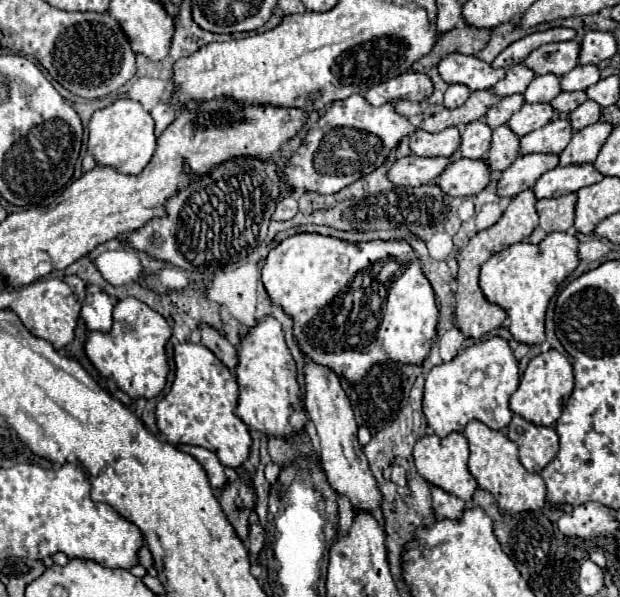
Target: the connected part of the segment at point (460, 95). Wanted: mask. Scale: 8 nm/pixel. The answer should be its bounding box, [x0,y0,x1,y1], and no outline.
[444,85,470,109]

